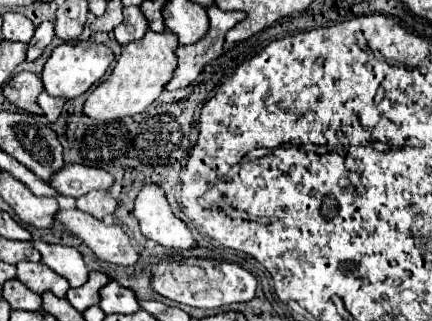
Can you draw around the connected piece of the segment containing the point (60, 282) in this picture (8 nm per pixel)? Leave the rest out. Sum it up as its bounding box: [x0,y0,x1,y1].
[16,262,70,298]

